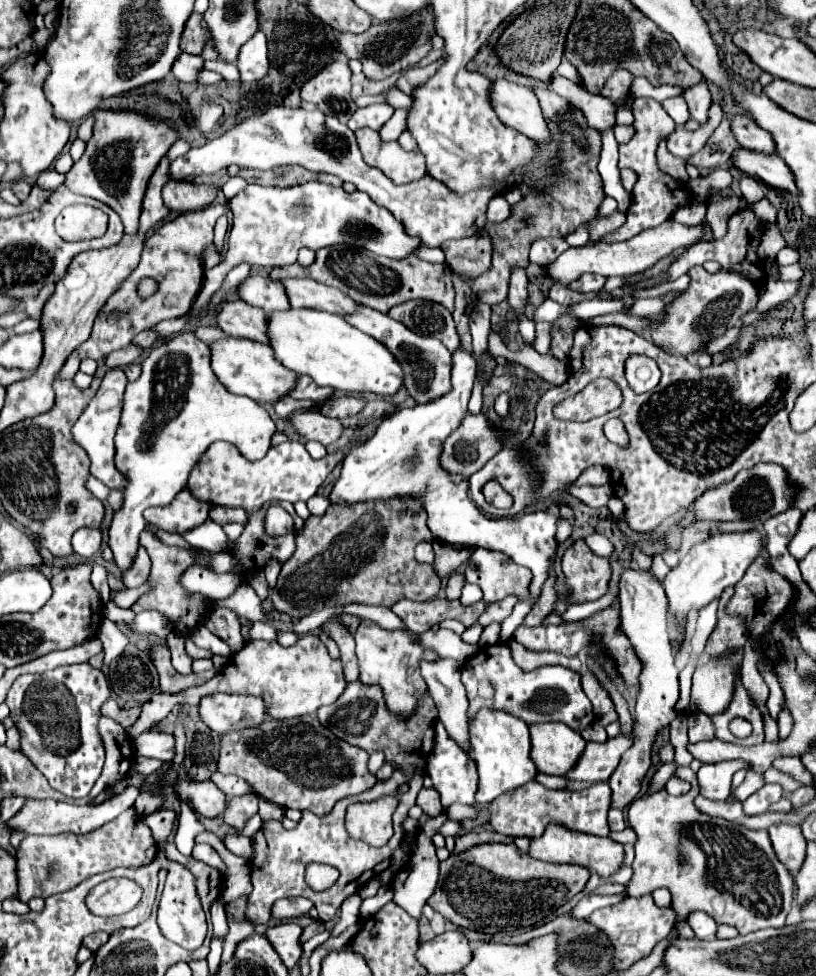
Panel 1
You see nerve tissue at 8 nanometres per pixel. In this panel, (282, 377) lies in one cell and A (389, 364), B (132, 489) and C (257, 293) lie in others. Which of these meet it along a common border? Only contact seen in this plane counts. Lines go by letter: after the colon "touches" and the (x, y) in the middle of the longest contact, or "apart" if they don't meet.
A: touches (279, 361)
B: touches (224, 384)
C: apart

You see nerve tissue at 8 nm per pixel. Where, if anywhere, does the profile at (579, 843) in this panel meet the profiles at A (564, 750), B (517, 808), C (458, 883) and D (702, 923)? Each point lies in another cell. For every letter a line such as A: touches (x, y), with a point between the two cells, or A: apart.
A: apart
B: touches (570, 829)
C: touches (561, 863)
D: apart

